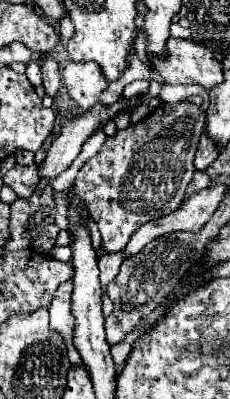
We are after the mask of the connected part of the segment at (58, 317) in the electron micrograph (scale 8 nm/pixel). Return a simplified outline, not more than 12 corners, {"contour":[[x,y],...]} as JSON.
{"contour":[[63,282],[49,306],[51,328],[61,332],[73,366],[81,356],[73,348],[71,292]]}

